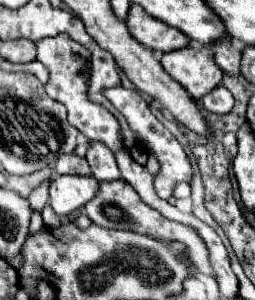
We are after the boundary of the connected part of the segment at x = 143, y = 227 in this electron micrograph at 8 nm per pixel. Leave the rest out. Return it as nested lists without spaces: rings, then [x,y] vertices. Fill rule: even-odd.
[[[101,182],[99,184],[99,192],[97,196],[85,204],[85,212],[87,216],[103,228],[121,228],[121,230],[133,230],[137,234],[147,234],[165,242],[183,242],[189,250],[189,258],[195,264],[195,272],[203,272],[203,274],[215,274],[211,264],[209,264],[209,252],[203,244],[203,240],[197,236],[195,230],[191,230],[185,224],[179,222],[171,222],[167,218],[163,218],[157,210],[153,210],[151,206],[147,206],[145,202],[141,202],[141,198],[137,196],[137,192],[127,184],[127,182]]]

